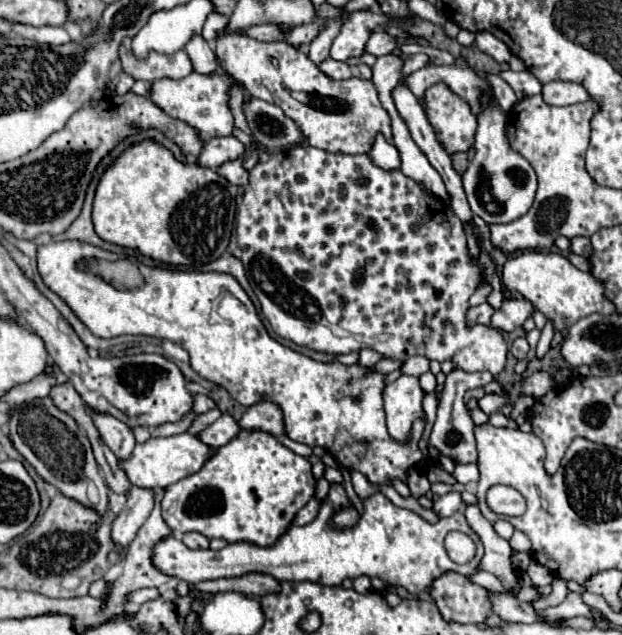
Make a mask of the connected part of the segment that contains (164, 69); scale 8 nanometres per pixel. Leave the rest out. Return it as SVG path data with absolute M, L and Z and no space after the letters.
M121 47L119 49L119 57L121 57L125 73L129 73L135 79L147 81L147 83L151 83L151 81L155 81L159 77L183 79L193 69L193 65L191 65L189 55L185 53L185 49L179 49L173 55L151 53L151 57L147 57L147 61L139 61L139 59L131 57L129 49Z

